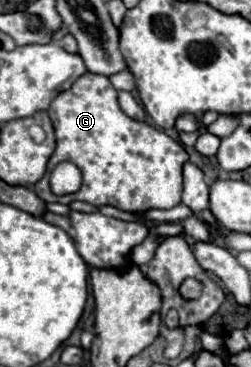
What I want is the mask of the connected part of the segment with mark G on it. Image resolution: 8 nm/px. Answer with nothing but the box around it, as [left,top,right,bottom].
[35,73,189,213]

